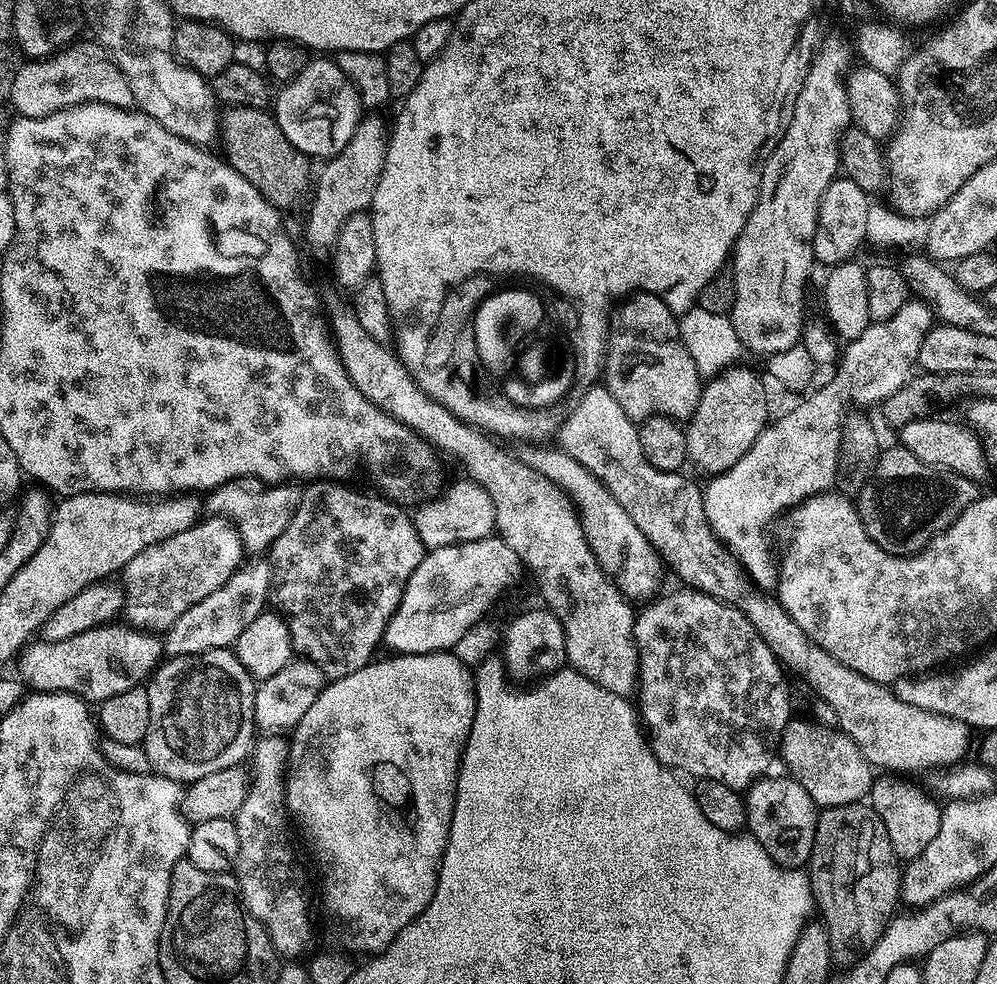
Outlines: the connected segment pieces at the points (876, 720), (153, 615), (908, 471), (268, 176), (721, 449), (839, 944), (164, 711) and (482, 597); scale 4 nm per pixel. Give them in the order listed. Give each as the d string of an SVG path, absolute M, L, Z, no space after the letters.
M592 386L585 392L588 393L584 401L564 416L564 425L558 433L562 451L576 458L605 484L622 510L634 518L634 526L655 546L661 561L676 571L680 582L723 600L744 615L783 667L828 703L840 723L839 731L857 744L873 769L884 768L880 770L888 774L912 774L908 772L920 772L923 768L948 770L967 757L964 755L972 744L973 733L966 722L902 702L889 685L874 682L858 674L858 670L842 666L834 654L826 654L786 614L779 599L752 580L727 544L716 536L706 518L701 485L687 480L680 472L663 472L650 466L642 450L639 427L614 402L607 388Z
M204 518L190 530L182 530L182 534L174 534L174 538L166 538L154 546L146 546L142 554L134 557L122 573L122 588L126 593L127 623L137 630L153 634L164 634L171 624L178 622L190 606L202 602L206 594L214 594L241 567L246 553L236 529L223 518Z
M902 446L895 447L885 447L876 457L874 475L859 492L858 511L866 534L882 550L895 556L913 556L978 499L978 484L950 468L924 464Z
M250 106L225 107L222 112L222 140L223 136L223 159L228 161L231 168L238 170L238 174L242 174L242 178L246 178L246 182L250 182L250 186L257 188L275 208L287 210L307 186L309 189L310 181L314 176L314 168L312 172L311 166L308 165L311 164L309 157L294 146L290 146L286 134L282 134L276 117L271 111L262 108L251 108Z
M731 366L715 378L709 379L701 387L700 397L698 398L698 410L694 410L691 420L687 421L684 437L688 447L688 460L700 472L705 472L705 477L711 478L720 475L721 472L730 470L750 446L762 434L762 430L768 427L770 417L766 406L765 381L759 379L748 368L743 366Z
M859 802L850 805L838 805L833 808L825 808L817 815L816 829L814 830L814 846L806 865L806 871L808 873L815 911L818 913L818 916L820 912L821 917L819 916L819 919L828 932L832 959L837 965L844 964L840 966L851 966L860 959L863 953L872 949L874 942L878 942L878 938L882 938L886 926L890 923L892 917L897 915L898 907L896 908L896 904L899 905L901 903L900 878L902 875L902 864L894 854L894 846L890 846L890 834L886 834L886 826L882 826L882 818L878 818L878 814L872 809L871 803Z
M215 648L202 654L165 659L152 673L146 687L150 698L150 726L142 747L155 775L177 782L191 782L218 770L237 767L249 759L258 732L257 685L232 648Z
M491 534L484 537L464 538L459 543L431 549L418 562L418 570L410 574L410 582L406 582L406 590L402 594L402 602L398 602L398 610L390 618L384 631L383 643L392 647L393 653L402 656L414 654L430 654L455 649L458 638L470 630L470 626L481 623L484 616L492 608L492 603L507 588L512 588L520 580L522 565L518 554L506 546L499 535Z

